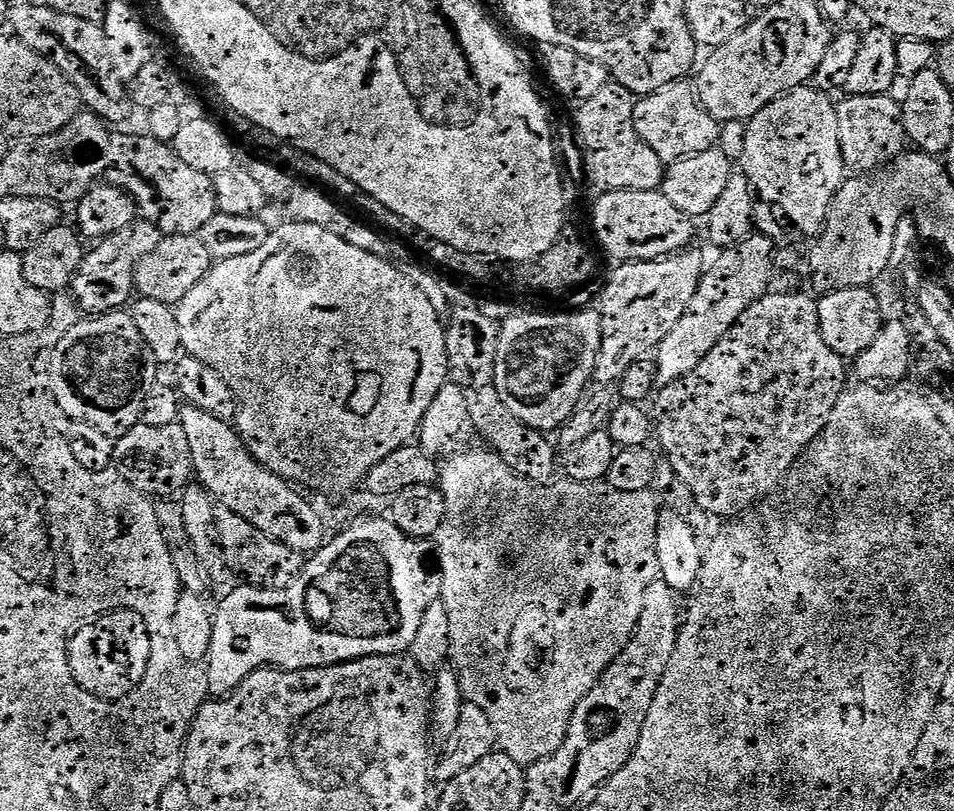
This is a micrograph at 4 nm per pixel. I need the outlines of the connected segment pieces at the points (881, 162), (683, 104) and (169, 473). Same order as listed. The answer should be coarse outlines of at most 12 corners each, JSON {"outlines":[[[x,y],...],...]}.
{"outlines":[[[895,95],[836,104],[845,169],[869,174],[909,143]],[[691,83],[637,99],[634,126],[665,165],[717,147]],[[178,422],[137,424],[114,464],[149,498],[175,497],[194,476]]]}

